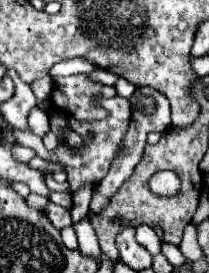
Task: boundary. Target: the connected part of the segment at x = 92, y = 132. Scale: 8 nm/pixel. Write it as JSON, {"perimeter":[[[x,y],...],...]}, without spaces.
{"perimeter":[[[114,96],[110,100],[104,102],[104,108],[108,110],[108,116],[104,120],[90,120],[90,122],[80,122],[76,118],[70,118],[68,116],[68,124],[70,128],[82,136],[84,144],[80,148],[64,148],[64,146],[58,146],[54,152],[48,152],[46,148],[42,148],[42,140],[36,136],[36,134],[30,134],[28,130],[18,130],[16,128],[16,140],[22,144],[22,146],[28,146],[36,152],[36,156],[40,156],[42,160],[46,162],[52,162],[52,164],[60,164],[64,168],[64,172],[68,174],[68,184],[70,184],[70,192],[76,192],[82,184],[90,182],[92,186],[98,184],[102,180],[102,176],[106,176],[114,156],[116,156],[116,148],[118,144],[122,142],[124,138],[124,132],[130,124],[130,102],[128,98],[120,98],[120,96]]]}

